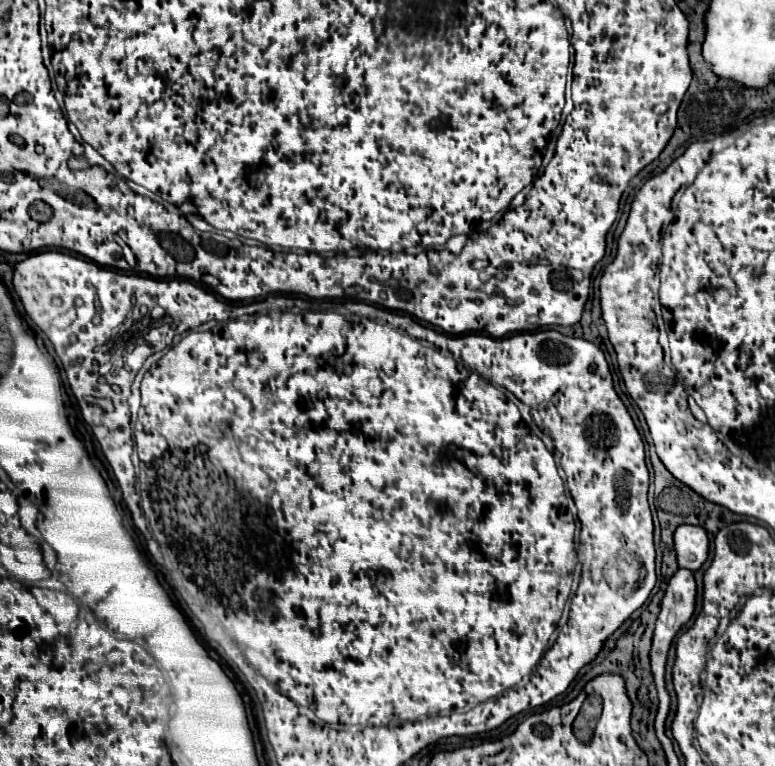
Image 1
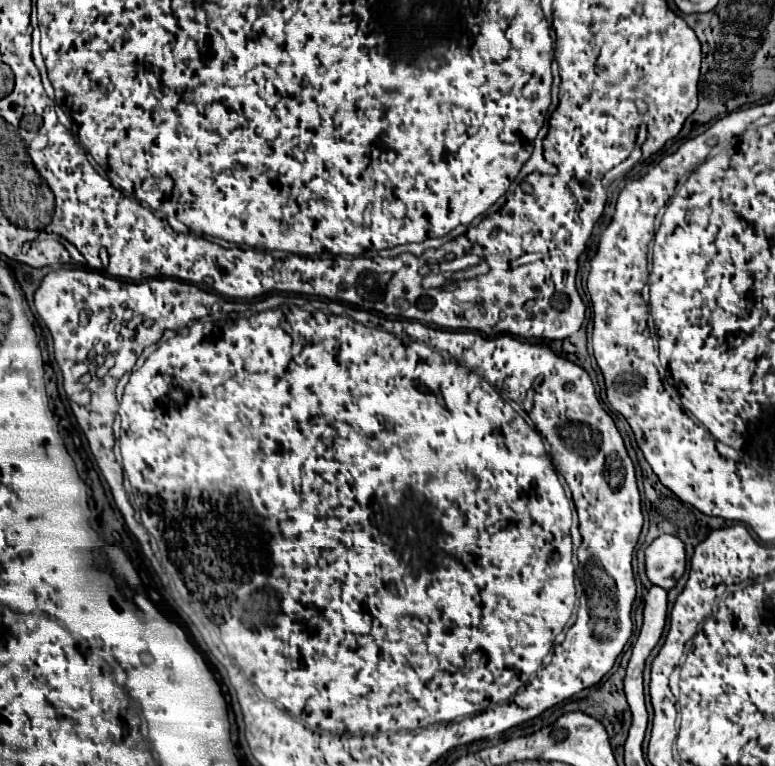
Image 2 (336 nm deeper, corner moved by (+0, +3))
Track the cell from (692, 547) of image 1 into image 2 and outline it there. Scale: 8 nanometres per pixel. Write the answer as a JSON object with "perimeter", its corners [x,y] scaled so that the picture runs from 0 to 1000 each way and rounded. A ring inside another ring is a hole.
{"perimeter":[[[870,698],[846,701],[831,719],[834,727],[834,753],[846,766],[859,766],[862,772],[872,764],[885,743],[883,709]]]}

